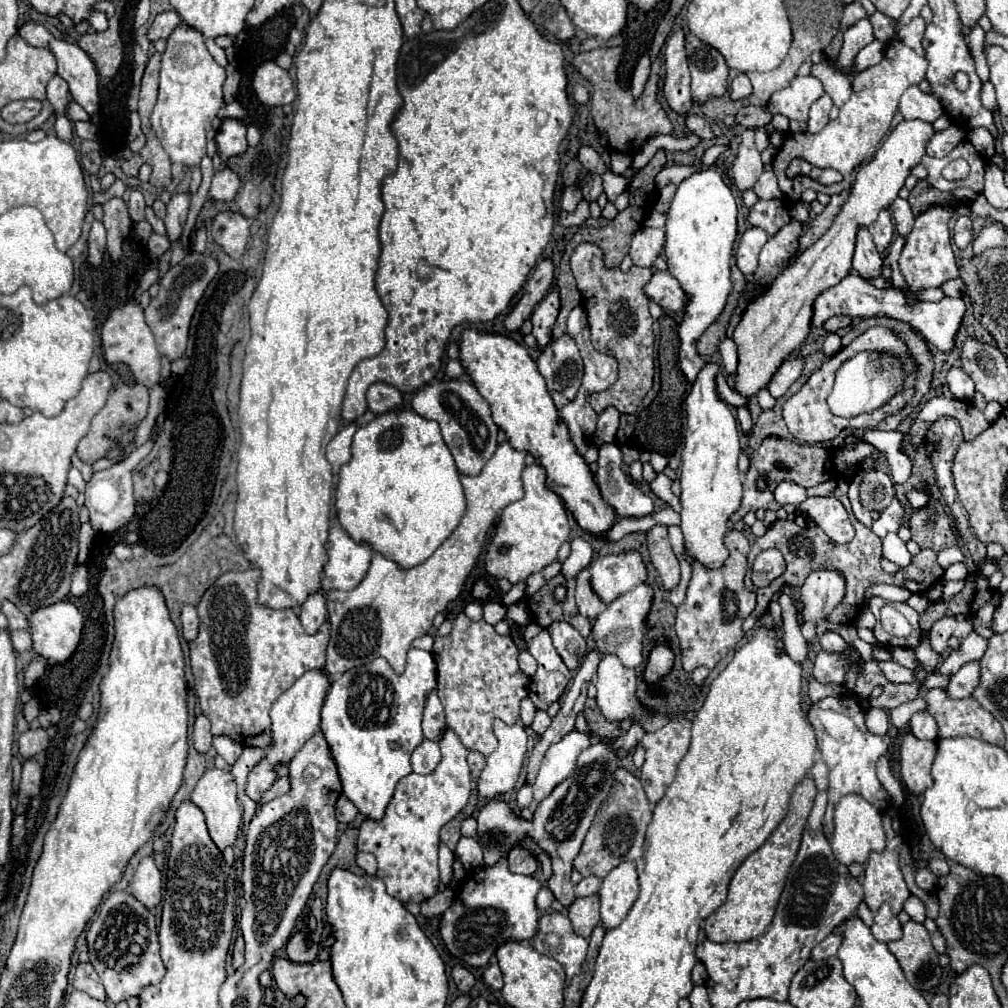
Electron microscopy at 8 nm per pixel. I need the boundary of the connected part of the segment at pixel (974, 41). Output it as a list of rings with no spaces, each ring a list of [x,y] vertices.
[[[976,26],[970,36],[968,36],[968,42],[970,42],[970,48],[972,48],[972,56],[974,56],[974,62],[976,62],[976,74],[980,76],[982,84],[988,80],[988,66],[986,66],[986,56],[984,56],[984,30],[980,26]]]

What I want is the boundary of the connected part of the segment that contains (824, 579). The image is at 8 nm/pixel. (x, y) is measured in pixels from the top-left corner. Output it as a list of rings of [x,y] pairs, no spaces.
[[[834,570],[812,572],[804,586],[800,588],[798,602],[802,604],[802,636],[806,640],[816,638],[816,624],[826,620],[826,616],[844,598],[844,576]]]

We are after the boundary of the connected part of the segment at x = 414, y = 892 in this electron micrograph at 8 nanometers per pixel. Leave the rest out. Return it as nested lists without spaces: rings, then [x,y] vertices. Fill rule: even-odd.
[[[446,728],[440,740],[442,762],[432,776],[406,776],[398,782],[396,792],[380,822],[364,820],[358,828],[358,850],[376,856],[376,876],[386,884],[386,892],[400,902],[424,902],[438,892],[438,840],[440,828],[450,822],[468,802],[471,776],[466,764],[468,750],[458,736]]]

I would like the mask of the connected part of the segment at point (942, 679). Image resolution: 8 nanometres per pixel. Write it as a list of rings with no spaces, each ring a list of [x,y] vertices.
[[[932,674],[932,678],[926,678],[924,682],[924,688],[946,688],[950,682],[950,676],[944,676],[944,674]]]

